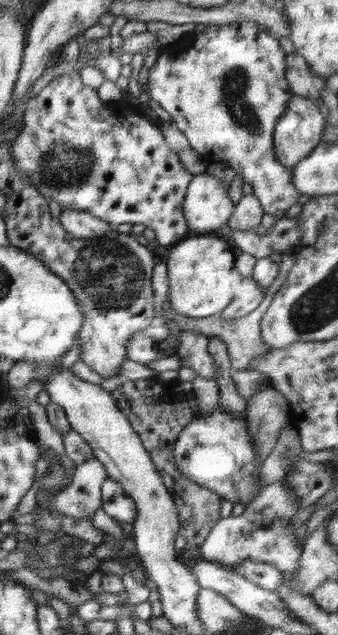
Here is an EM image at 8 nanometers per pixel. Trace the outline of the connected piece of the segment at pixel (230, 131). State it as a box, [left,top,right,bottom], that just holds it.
[144,20,301,220]

